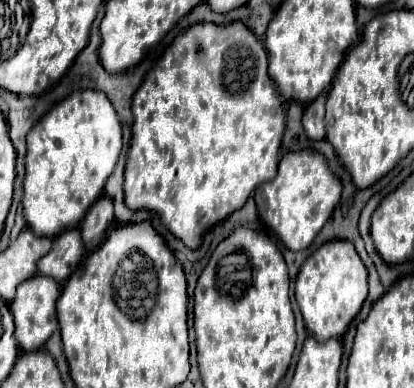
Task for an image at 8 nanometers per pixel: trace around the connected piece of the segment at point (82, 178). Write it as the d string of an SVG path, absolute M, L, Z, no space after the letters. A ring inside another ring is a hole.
M74 91L55 104L46 115L38 119L38 123L30 129L28 137L28 153L26 153L26 179L24 179L24 217L28 227L38 233L38 237L56 237L60 231L76 227L84 217L86 209L102 195L104 183L112 173L120 149L122 149L122 127L118 115L102 91Z

